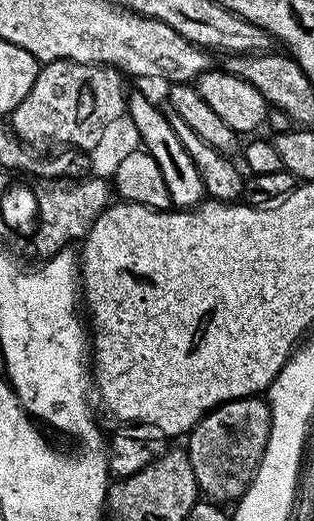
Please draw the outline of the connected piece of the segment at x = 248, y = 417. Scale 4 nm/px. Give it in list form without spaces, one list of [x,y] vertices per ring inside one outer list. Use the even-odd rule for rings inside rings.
[[[260,396],[224,402],[215,406],[206,416],[202,416],[202,420],[198,420],[196,427],[187,435],[186,453],[190,460],[190,468],[194,468],[194,480],[198,480],[198,488],[205,499],[217,504],[232,504],[244,495],[246,488],[254,480],[258,464],[266,452],[271,423],[272,408]]]

